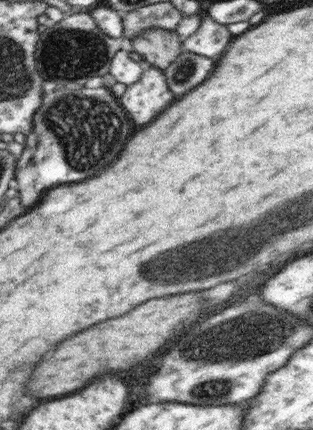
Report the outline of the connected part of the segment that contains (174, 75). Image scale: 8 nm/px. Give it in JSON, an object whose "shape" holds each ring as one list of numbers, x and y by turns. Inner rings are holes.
{"shape":[[181,45,181,52,176,60,173,60,169,67,162,70,167,88,172,94,185,94,187,90,191,90,193,86,197,86,199,82,203,82,209,72,213,70,213,62,205,56,199,56,188,52]]}

